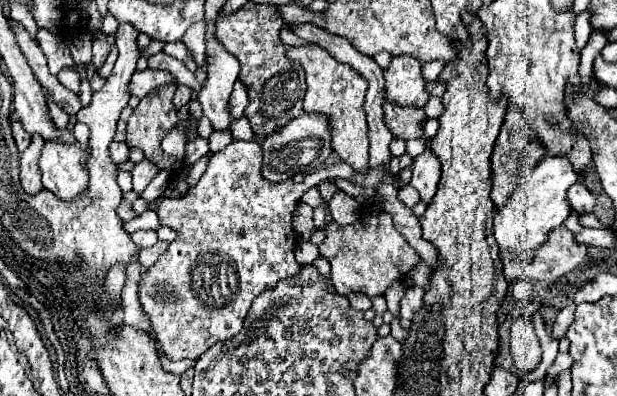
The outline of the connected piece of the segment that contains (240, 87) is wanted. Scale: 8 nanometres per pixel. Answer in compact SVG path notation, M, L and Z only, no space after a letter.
M237 80L235 82L235 88L231 92L231 98L229 98L229 108L231 108L231 114L235 118L241 118L243 112L245 112L245 106L249 104L249 94L247 94L247 86Z

